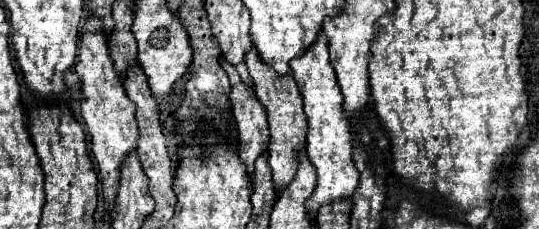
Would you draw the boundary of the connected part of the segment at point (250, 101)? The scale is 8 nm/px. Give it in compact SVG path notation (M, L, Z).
M221 56L221 66L225 68L231 82L231 112L237 124L239 136L239 154L247 166L247 172L253 174L253 164L257 156L269 146L269 130L267 130L267 112L263 104L257 100L255 90L241 82L237 70Z

